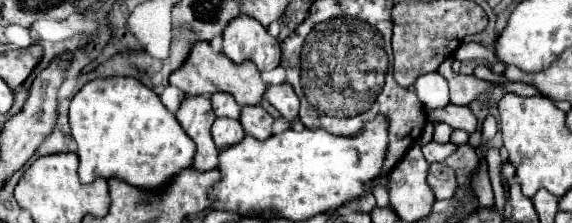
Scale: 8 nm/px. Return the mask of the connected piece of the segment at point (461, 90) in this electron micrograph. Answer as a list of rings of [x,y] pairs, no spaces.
[[[454,57],[448,58],[438,68],[438,74],[442,74],[448,80],[448,86],[450,86],[450,104],[468,106],[478,94],[486,92],[492,84],[486,82],[486,80],[478,80],[476,76],[462,76],[462,74],[452,72],[453,60]]]

